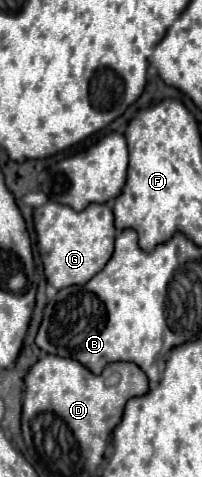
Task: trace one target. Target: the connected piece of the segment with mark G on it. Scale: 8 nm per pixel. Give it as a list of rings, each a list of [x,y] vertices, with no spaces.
[[[46,202],[34,210],[34,228],[38,234],[38,252],[46,280],[58,290],[74,284],[86,284],[112,256],[116,228],[112,208],[108,204],[90,204],[76,212],[64,204]]]

